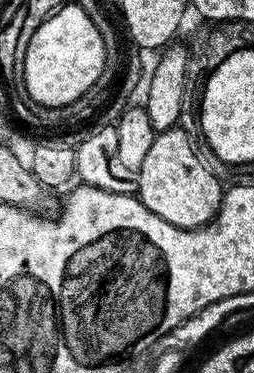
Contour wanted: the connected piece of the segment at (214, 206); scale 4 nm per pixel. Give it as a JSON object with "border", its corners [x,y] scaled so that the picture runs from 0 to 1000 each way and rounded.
{"border":[[[697,338],[622,354],[543,464],[543,523],[551,536],[622,584],[654,584],[705,611],[799,611],[831,601],[866,560],[874,501],[866,483],[787,432],[756,375]]]}

